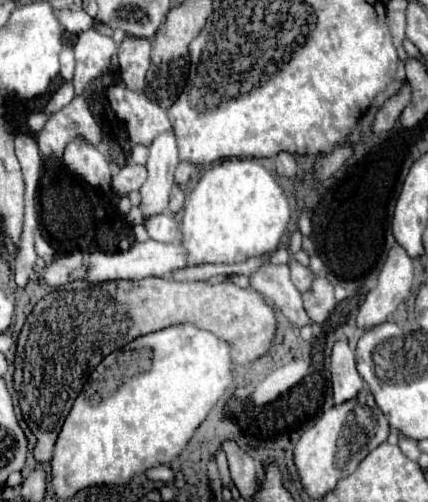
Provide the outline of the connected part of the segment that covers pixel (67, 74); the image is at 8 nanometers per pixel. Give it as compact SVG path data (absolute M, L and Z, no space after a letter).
M65 46L63 52L61 52L61 78L65 82L69 82L73 78L73 70L75 70L73 50L71 50L71 46Z

